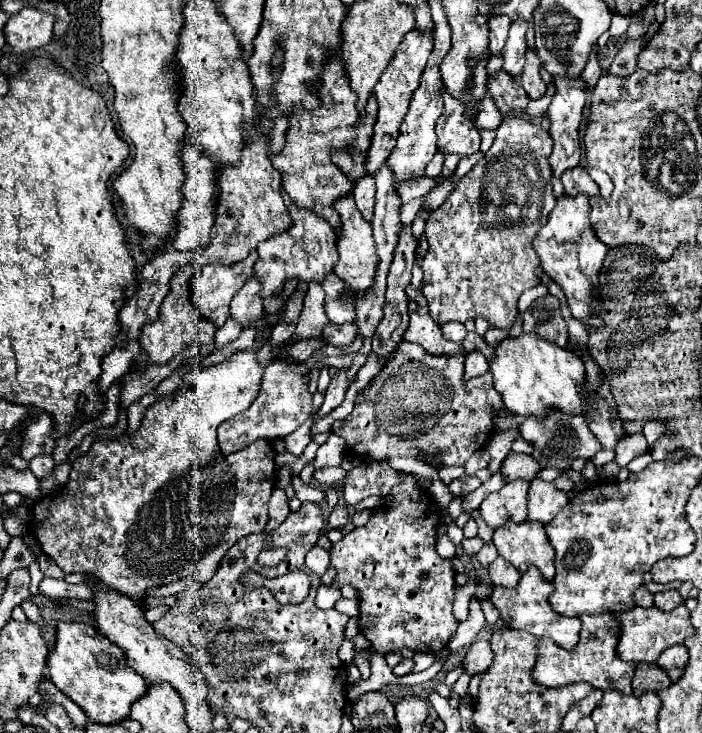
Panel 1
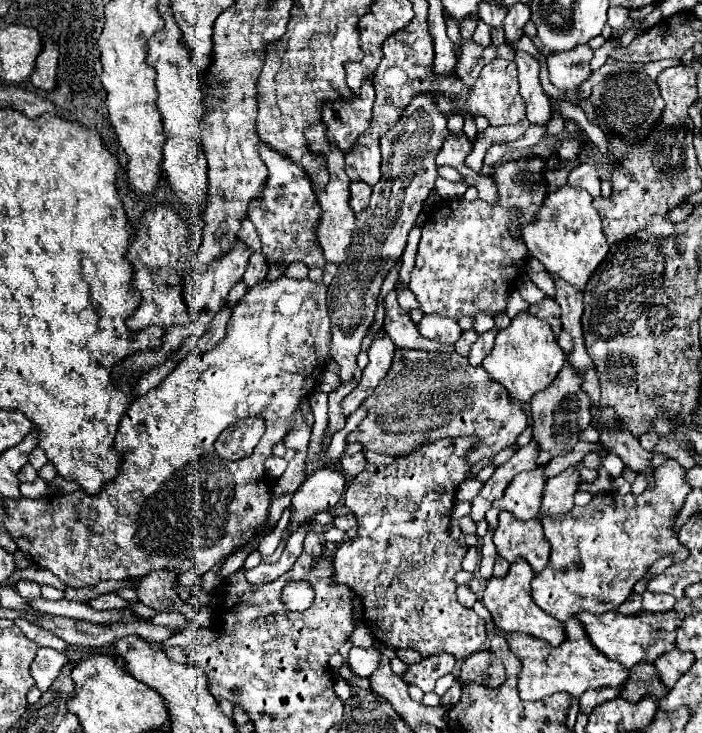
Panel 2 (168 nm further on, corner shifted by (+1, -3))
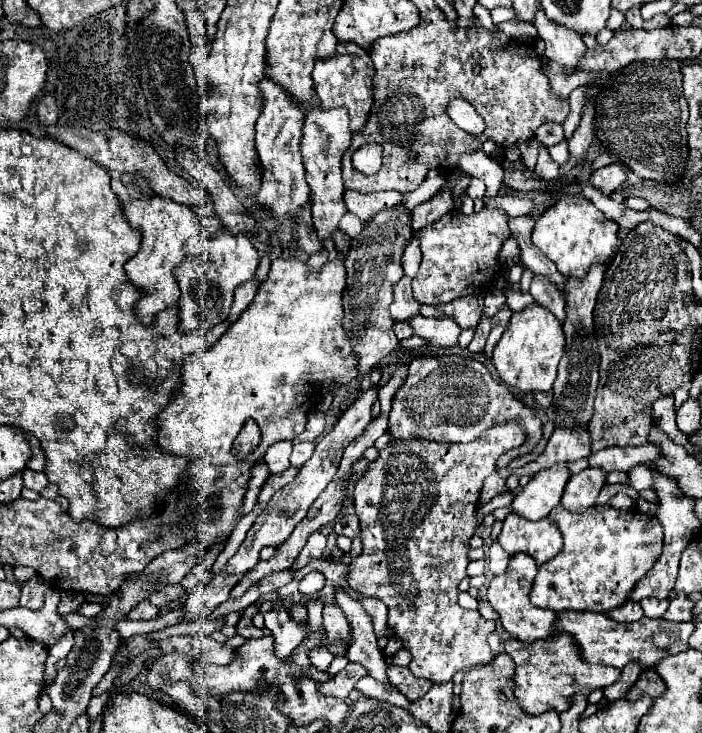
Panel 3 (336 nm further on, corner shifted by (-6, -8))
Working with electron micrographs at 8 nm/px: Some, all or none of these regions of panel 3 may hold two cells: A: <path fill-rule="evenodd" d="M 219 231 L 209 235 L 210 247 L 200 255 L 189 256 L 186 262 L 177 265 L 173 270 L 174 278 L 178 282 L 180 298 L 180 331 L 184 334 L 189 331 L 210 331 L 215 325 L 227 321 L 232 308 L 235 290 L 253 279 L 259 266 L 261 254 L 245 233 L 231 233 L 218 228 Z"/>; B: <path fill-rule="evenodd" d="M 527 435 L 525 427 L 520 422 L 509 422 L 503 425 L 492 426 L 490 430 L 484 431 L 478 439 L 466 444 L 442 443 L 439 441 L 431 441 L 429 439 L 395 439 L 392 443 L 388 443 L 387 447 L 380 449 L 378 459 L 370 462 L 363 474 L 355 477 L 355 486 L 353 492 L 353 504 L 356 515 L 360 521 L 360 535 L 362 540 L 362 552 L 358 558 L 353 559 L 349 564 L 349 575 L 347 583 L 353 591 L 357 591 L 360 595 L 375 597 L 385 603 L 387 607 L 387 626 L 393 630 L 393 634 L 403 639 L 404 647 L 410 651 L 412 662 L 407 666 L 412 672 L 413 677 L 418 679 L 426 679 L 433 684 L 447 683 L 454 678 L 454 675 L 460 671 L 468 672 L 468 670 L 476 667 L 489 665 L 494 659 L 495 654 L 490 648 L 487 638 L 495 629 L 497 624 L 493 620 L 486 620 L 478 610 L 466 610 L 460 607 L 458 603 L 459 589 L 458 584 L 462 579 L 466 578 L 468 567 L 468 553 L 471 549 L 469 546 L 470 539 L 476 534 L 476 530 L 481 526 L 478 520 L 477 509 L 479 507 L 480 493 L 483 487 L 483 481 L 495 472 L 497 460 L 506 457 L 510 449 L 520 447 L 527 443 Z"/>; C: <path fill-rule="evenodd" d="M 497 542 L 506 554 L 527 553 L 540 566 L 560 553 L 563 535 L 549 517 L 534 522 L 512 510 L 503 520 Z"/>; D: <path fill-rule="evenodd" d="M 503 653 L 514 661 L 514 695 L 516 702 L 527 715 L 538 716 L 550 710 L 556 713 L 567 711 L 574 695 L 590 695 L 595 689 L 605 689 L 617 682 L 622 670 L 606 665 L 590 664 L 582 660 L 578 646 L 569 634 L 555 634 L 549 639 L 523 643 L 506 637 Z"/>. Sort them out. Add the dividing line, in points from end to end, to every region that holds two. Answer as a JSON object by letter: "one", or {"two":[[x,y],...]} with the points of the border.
{"A":"one","B":"one","C":"one","D":"one"}

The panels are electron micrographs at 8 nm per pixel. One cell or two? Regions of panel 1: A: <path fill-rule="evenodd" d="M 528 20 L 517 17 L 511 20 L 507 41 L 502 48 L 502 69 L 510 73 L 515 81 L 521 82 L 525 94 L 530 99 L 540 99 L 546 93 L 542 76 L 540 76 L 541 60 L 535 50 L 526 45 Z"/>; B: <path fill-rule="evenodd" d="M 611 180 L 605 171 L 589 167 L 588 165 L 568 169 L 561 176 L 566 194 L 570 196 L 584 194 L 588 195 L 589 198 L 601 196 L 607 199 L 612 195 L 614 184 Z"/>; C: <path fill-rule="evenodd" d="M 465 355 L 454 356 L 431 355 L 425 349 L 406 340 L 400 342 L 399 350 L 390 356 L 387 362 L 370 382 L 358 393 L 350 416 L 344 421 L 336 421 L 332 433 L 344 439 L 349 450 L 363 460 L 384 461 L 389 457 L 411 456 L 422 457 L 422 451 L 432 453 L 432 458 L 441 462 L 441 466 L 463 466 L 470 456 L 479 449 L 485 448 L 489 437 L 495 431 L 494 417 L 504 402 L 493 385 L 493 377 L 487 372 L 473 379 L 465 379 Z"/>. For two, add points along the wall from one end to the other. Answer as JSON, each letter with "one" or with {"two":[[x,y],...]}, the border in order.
{"A":{"two":[[528,48],[524,53],[524,64],[520,69],[521,81]]},"B":{"two":[[583,168],[598,186],[599,195]]},"C":"one"}

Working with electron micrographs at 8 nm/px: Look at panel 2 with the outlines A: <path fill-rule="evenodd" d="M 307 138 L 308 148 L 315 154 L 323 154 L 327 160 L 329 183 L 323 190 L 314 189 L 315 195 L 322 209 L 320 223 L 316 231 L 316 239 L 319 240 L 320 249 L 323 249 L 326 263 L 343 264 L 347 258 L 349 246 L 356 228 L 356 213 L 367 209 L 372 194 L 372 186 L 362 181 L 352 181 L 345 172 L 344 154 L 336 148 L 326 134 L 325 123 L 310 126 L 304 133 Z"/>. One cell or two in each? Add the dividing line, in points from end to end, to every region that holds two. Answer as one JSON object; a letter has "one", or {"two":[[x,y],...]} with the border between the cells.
{"A":{"two":[[352,181],[349,184],[349,205],[356,212]]}}

